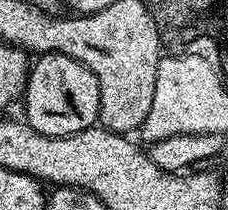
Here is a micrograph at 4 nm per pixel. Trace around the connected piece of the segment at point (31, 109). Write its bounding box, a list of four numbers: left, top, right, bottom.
[22,52,100,138]

